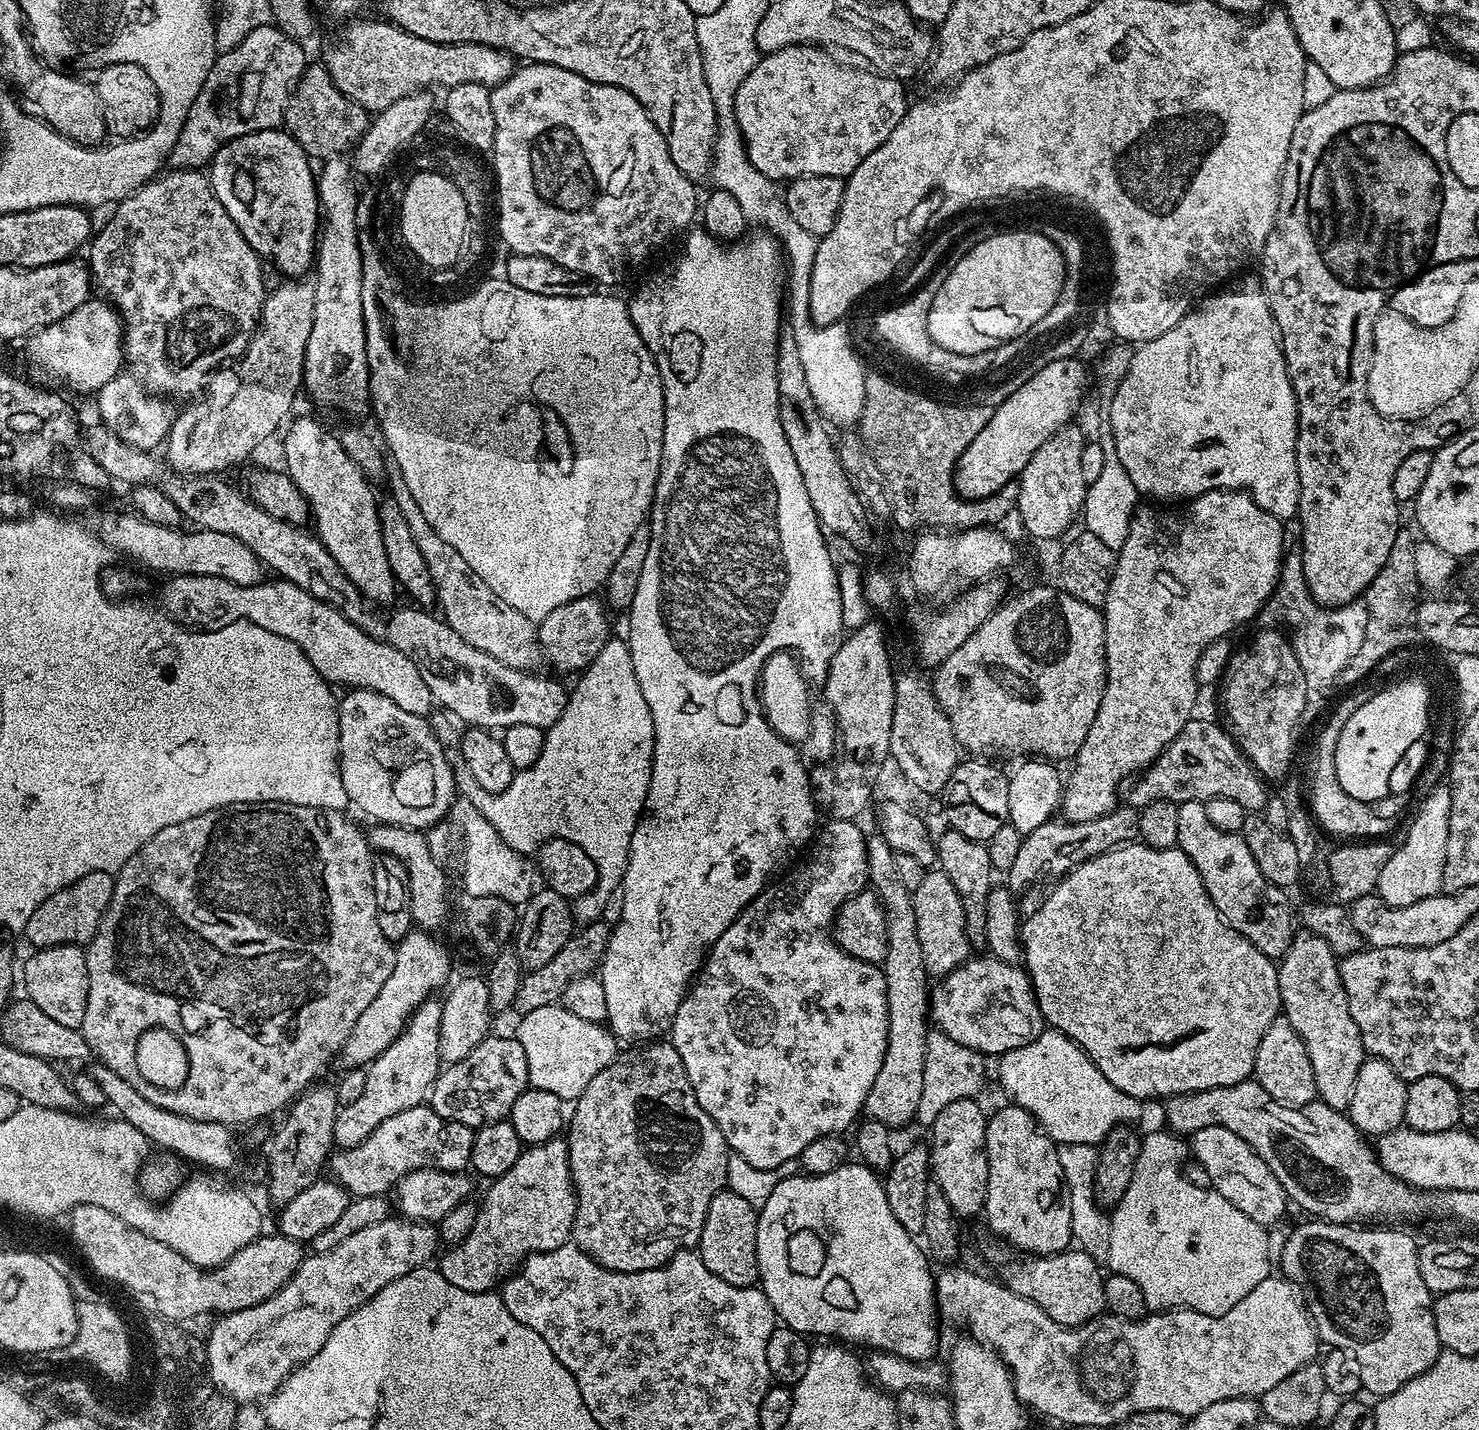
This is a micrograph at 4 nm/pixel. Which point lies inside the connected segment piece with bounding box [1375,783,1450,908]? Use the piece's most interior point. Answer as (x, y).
(1415, 870)

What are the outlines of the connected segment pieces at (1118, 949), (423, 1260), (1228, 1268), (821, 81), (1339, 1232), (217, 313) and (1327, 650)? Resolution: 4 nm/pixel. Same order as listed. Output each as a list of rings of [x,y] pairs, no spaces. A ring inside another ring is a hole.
[[[1143,842],[1125,844],[1119,848],[1111,848],[1110,851],[1102,853],[1101,856],[1095,856],[1086,862],[1082,862],[1073,872],[1067,872],[1062,879],[1055,881],[1049,888],[1052,889],[1049,890],[1048,897],[1046,897],[1025,920],[1023,917],[1022,923],[1019,925],[1022,964],[1029,978],[1032,980],[1032,990],[1036,994],[1037,1002],[1040,1003],[1040,1012],[1044,1016],[1044,1023],[1049,1029],[1056,1029],[1068,1036],[1069,1039],[1076,1043],[1078,1047],[1093,1060],[1098,1070],[1100,1070],[1119,1091],[1124,1094],[1132,1095],[1134,1098],[1143,1102],[1156,1099],[1159,1101],[1161,1098],[1181,1096],[1182,1094],[1190,1094],[1191,1092],[1201,1092],[1202,1090],[1214,1090],[1222,1086],[1234,1086],[1238,1082],[1247,1080],[1253,1075],[1252,1067],[1254,1066],[1254,1058],[1258,1054],[1258,1042],[1262,1042],[1262,1034],[1266,1034],[1266,1030],[1270,1030],[1270,1026],[1278,1019],[1282,1012],[1280,987],[1278,986],[1278,974],[1276,973],[1277,965],[1274,963],[1273,957],[1262,954],[1262,950],[1258,950],[1258,946],[1254,946],[1254,942],[1250,942],[1245,936],[1238,934],[1238,930],[1231,928],[1218,914],[1214,902],[1210,902],[1210,894],[1206,894],[1206,886],[1194,866],[1194,862],[1186,853],[1180,851],[1177,847],[1150,848]]]
[[[389,1218],[378,1222],[378,1226],[366,1226],[366,1230],[358,1230],[358,1234],[350,1234],[346,1242],[338,1242],[334,1250],[305,1255],[298,1270],[266,1302],[258,1302],[246,1310],[229,1312],[221,1315],[220,1320],[212,1328],[212,1333],[206,1336],[207,1361],[216,1378],[215,1387],[237,1405],[252,1404],[255,1400],[263,1401],[277,1392],[284,1379],[300,1365],[306,1363],[322,1346],[326,1346],[326,1338],[358,1306],[362,1306],[382,1286],[410,1274],[415,1268],[423,1268],[429,1263],[432,1255],[435,1257],[438,1232],[431,1223],[413,1222],[403,1218]]]
[[[1168,1130],[1163,1131],[1152,1132],[1148,1137],[1145,1135],[1141,1139],[1140,1153],[1136,1159],[1136,1169],[1132,1175],[1130,1186],[1110,1212],[1112,1224],[1110,1226],[1109,1256],[1106,1264],[1115,1275],[1130,1278],[1142,1289],[1142,1298],[1146,1298],[1146,1306],[1149,1310],[1189,1308],[1202,1314],[1221,1316],[1226,1314],[1226,1310],[1234,1310],[1234,1306],[1238,1306],[1238,1302],[1242,1302],[1242,1298],[1246,1298],[1246,1294],[1250,1294],[1250,1290],[1254,1290],[1254,1286],[1258,1286],[1258,1282],[1262,1282],[1270,1274],[1270,1268],[1268,1268],[1269,1229],[1265,1225],[1254,1222],[1254,1218],[1246,1218],[1246,1214],[1242,1214],[1242,1210],[1238,1210],[1238,1206],[1226,1202],[1226,1198],[1222,1198],[1222,1194],[1218,1194],[1213,1189],[1199,1189],[1198,1186],[1191,1185],[1182,1171],[1186,1163],[1185,1141],[1183,1144],[1180,1141],[1183,1139],[1179,1135]]]
[[[791,44],[777,52],[761,55],[759,62],[754,66],[754,70],[750,70],[750,74],[746,74],[742,86],[738,86],[734,98],[736,125],[740,127],[740,133],[744,139],[744,149],[754,166],[754,170],[758,170],[758,174],[766,174],[766,178],[777,182],[791,182],[798,179],[799,176],[846,178],[851,172],[858,170],[858,166],[862,166],[862,162],[866,158],[870,158],[870,154],[874,154],[874,150],[878,150],[878,146],[882,146],[882,142],[886,142],[886,138],[890,138],[894,126],[898,126],[902,122],[904,113],[910,107],[910,100],[904,97],[905,85],[895,76],[885,76],[875,70],[863,72],[860,68],[847,68],[846,65],[839,64],[834,57],[827,56],[823,51],[827,52],[823,47],[814,44]]]
[[[1308,1218],[1308,1221],[1305,1224],[1300,1224],[1296,1229],[1293,1230],[1292,1233],[1288,1236],[1288,1241],[1284,1244],[1284,1249],[1280,1252],[1280,1268],[1279,1271],[1282,1273],[1284,1279],[1290,1281],[1290,1283],[1295,1284],[1297,1288],[1300,1289],[1301,1296],[1304,1297],[1304,1305],[1308,1308],[1308,1314],[1312,1318],[1312,1323],[1316,1325],[1316,1334],[1317,1337],[1328,1348],[1341,1348],[1342,1350],[1346,1350],[1347,1352],[1352,1352],[1354,1354],[1354,1358],[1358,1358],[1358,1366],[1362,1370],[1362,1389],[1365,1393],[1369,1392],[1372,1395],[1372,1398],[1383,1398],[1385,1396],[1389,1396],[1390,1394],[1394,1394],[1404,1385],[1408,1380],[1413,1380],[1418,1374],[1422,1374],[1426,1370],[1430,1370],[1430,1366],[1440,1357],[1442,1347],[1440,1345],[1440,1340],[1438,1338],[1438,1330],[1435,1329],[1435,1314],[1433,1310],[1433,1301],[1434,1301],[1434,1293],[1428,1289],[1426,1286],[1426,1282],[1422,1282],[1422,1274],[1420,1273],[1420,1267],[1418,1266],[1418,1258],[1420,1257],[1420,1249],[1418,1247],[1418,1240],[1415,1240],[1414,1237],[1411,1236],[1408,1232],[1399,1232],[1399,1227],[1396,1226],[1388,1226],[1392,1228],[1372,1228],[1376,1226],[1353,1226],[1352,1224],[1333,1224],[1330,1220],[1321,1220],[1319,1218]]]
[[[172,170],[169,173],[169,176],[157,175],[111,209],[112,217],[101,228],[99,225],[90,241],[92,253],[89,254],[88,260],[86,259],[86,264],[90,269],[95,291],[120,314],[124,325],[124,358],[127,367],[133,368],[129,369],[149,392],[161,398],[173,396],[174,399],[180,400],[183,396],[194,395],[196,391],[197,395],[205,377],[221,366],[235,361],[248,349],[248,343],[252,341],[252,334],[260,322],[260,312],[264,309],[266,287],[264,288],[264,272],[260,269],[260,257],[246,242],[246,238],[242,238],[238,226],[230,218],[230,214],[226,214],[222,202],[218,202],[211,179],[200,170]]]
[[[1298,546],[1289,547],[1285,551],[1276,586],[1256,620],[1264,628],[1281,626],[1304,672],[1309,699],[1316,700],[1331,692],[1336,684],[1335,679],[1345,673],[1346,668],[1358,654],[1364,641],[1368,610],[1360,598],[1348,601],[1338,608],[1322,607],[1317,603],[1309,594],[1301,554],[1302,551]],[[1353,609],[1357,610],[1354,615],[1345,616]]]

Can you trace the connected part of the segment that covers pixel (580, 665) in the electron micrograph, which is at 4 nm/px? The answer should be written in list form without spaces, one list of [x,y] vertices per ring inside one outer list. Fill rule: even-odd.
[[[595,595],[583,596],[566,606],[558,606],[558,610],[550,613],[545,620],[539,621],[539,639],[543,655],[558,671],[583,673],[598,658],[599,652],[610,639],[609,613],[606,611],[605,601],[596,599]]]

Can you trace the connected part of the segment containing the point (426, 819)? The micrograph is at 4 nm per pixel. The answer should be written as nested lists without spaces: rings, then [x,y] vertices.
[[[357,688],[347,693],[348,697],[339,701],[340,710],[340,773],[342,786],[348,795],[349,805],[361,808],[369,816],[369,821],[393,824],[403,828],[428,830],[431,824],[449,815],[449,808],[458,796],[456,776],[448,765],[448,756],[440,745],[438,737],[432,733],[429,721],[418,714],[406,714],[402,706],[390,702],[377,692],[367,692]]]

